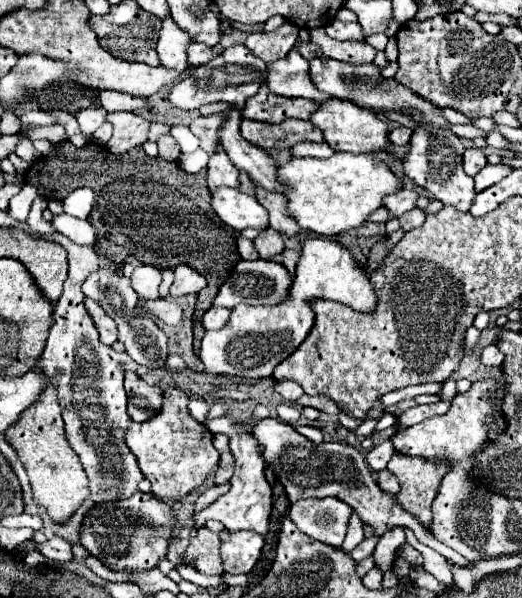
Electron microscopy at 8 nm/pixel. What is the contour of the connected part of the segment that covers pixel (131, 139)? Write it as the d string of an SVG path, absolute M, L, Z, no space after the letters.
M132 112L108 113L107 121L113 126L113 134L106 144L112 154L124 154L143 144L148 138L150 122Z

